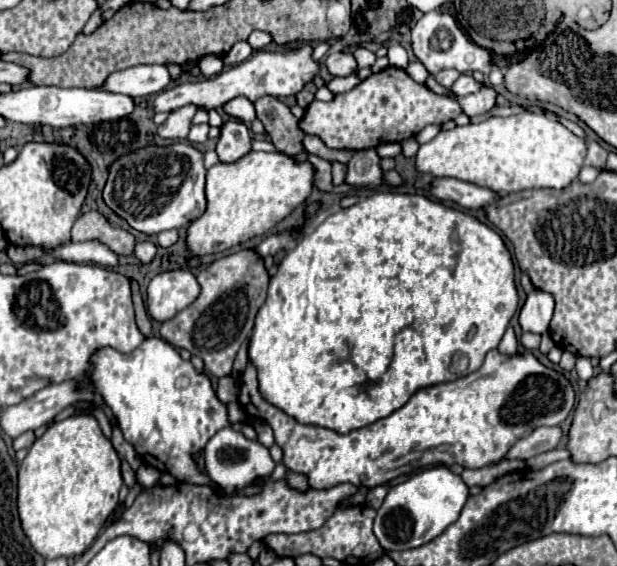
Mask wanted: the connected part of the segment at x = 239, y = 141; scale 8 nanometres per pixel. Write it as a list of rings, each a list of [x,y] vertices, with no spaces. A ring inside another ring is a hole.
[[[229,119],[221,125],[221,135],[215,147],[221,163],[233,163],[251,151],[249,127],[243,121]]]

